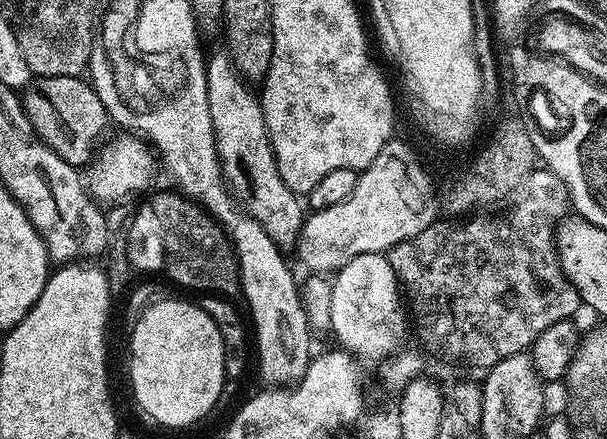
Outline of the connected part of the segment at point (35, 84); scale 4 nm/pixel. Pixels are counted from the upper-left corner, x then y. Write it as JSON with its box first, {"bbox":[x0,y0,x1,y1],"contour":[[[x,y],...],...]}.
{"bbox":[21,76,108,168],"contour":[[[68,76],[35,77],[25,87],[21,100],[38,139],[45,146],[50,146],[52,152],[60,156],[60,160],[82,168],[95,157],[94,141],[101,136],[102,129],[108,126],[108,115],[100,96],[89,81]]]}

